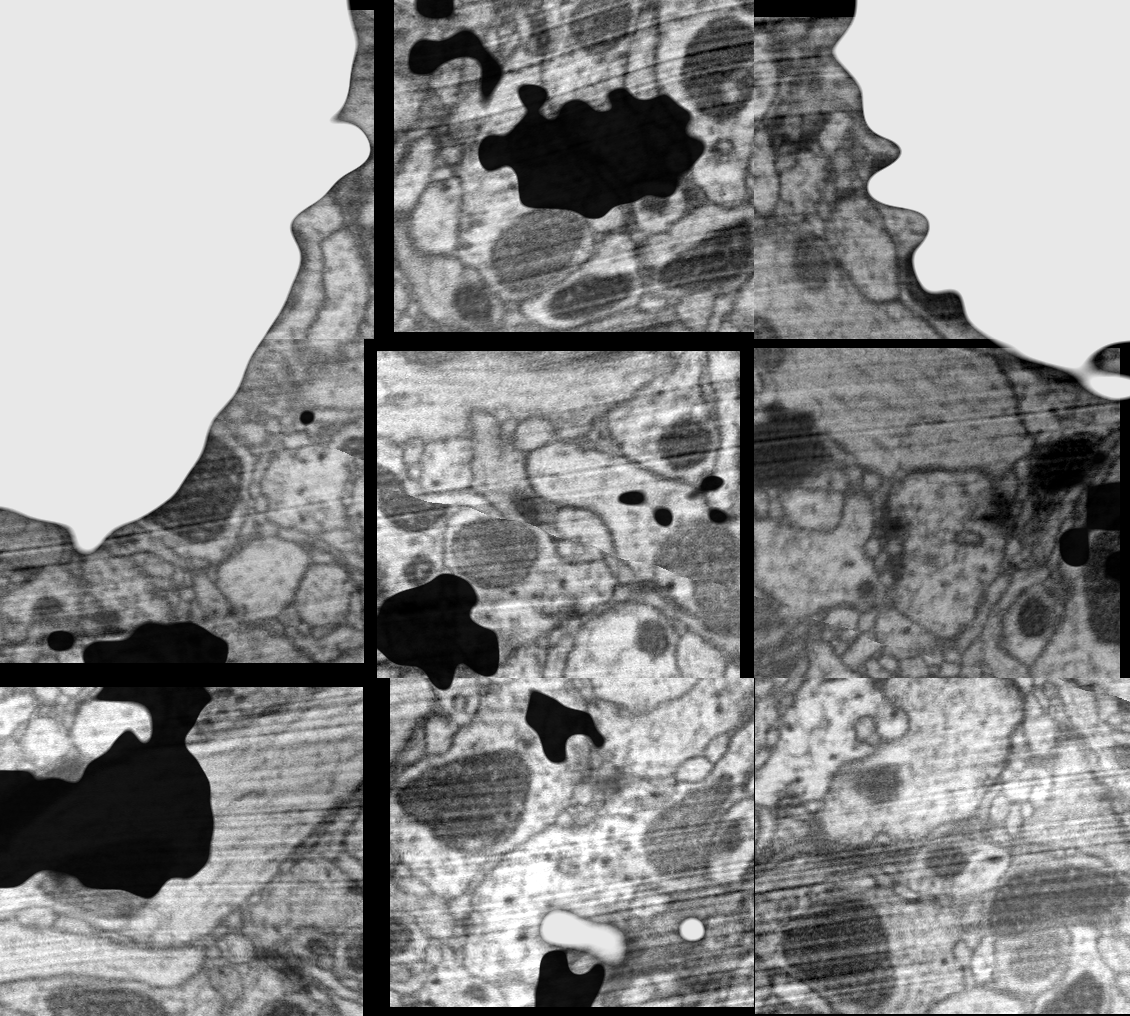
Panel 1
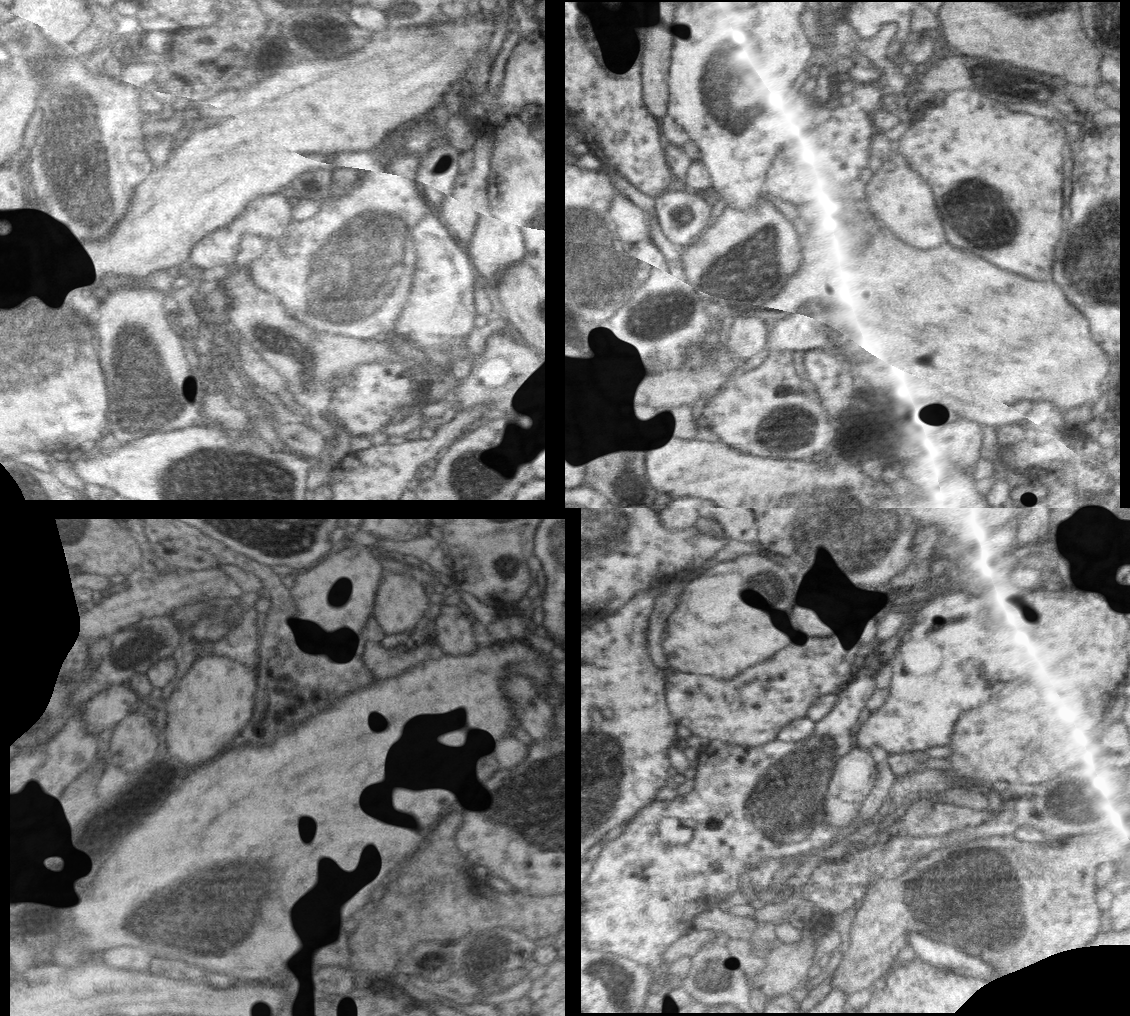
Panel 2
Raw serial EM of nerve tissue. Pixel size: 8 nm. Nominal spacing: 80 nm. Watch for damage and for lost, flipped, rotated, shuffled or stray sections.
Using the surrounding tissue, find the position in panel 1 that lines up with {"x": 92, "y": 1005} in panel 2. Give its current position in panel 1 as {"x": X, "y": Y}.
{"x": 1, "y": 959}

